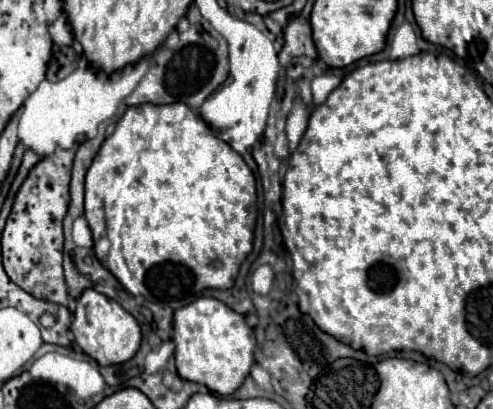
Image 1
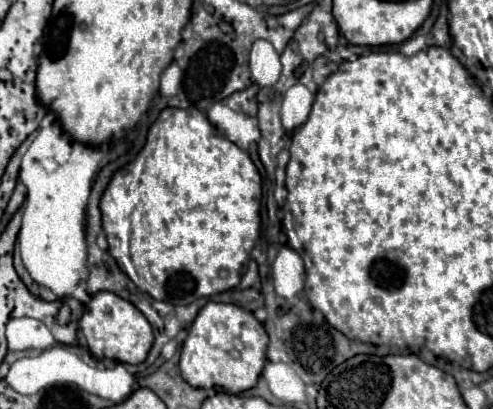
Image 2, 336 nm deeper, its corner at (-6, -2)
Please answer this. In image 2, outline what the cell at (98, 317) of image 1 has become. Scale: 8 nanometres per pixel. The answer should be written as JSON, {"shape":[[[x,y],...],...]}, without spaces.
{"shape":[[[99,291],[91,297],[85,305],[79,327],[87,337],[89,351],[99,359],[107,357],[121,363],[143,363],[153,345],[153,331],[145,315],[135,305],[109,291]]]}

